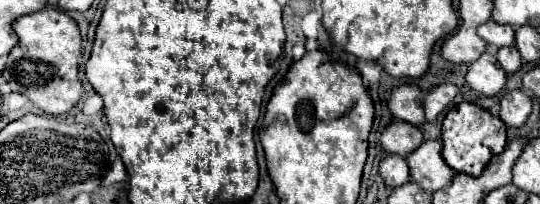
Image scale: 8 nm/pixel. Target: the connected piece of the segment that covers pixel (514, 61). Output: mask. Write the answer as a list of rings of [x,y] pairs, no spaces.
[[[512,45],[512,47],[502,47],[502,49],[498,49],[498,51],[496,51],[496,59],[498,59],[498,63],[502,65],[502,69],[504,69],[506,73],[516,73],[516,71],[520,69],[520,65],[522,65],[520,53],[516,51],[514,45]]]

